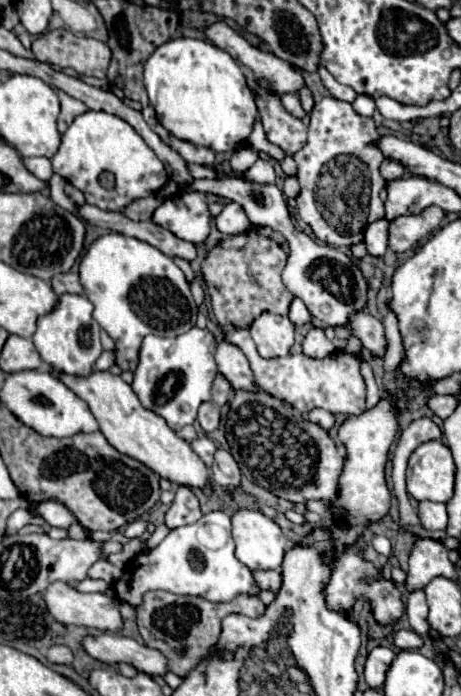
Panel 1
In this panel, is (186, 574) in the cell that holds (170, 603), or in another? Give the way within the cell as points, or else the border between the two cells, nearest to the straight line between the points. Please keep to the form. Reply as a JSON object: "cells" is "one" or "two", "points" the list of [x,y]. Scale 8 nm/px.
{"cells":"two","points":[[144,596],[149,590],[162,590],[165,592],[170,592],[171,594],[177,594],[178,596],[200,596],[200,598],[205,598]]}

